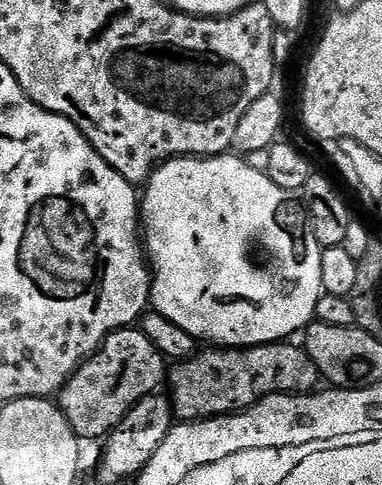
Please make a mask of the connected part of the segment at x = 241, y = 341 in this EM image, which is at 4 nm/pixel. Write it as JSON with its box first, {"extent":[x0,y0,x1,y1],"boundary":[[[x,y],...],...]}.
{"extent":[140,152,324,348],"boundary":[[[234,152],[218,154],[215,158],[171,158],[155,169],[144,189],[146,194],[144,190],[140,198],[140,230],[144,235],[144,250],[152,271],[150,300],[157,313],[168,316],[172,324],[184,328],[184,332],[188,332],[194,339],[207,338],[210,341],[207,343],[221,344],[226,348],[264,346],[268,342],[281,342],[289,339],[289,334],[294,334],[297,330],[298,333],[305,331],[306,327],[315,321],[316,304],[324,293],[320,280],[320,256],[324,247],[316,240],[310,227],[310,216],[305,205],[296,197],[295,191],[280,188],[280,184],[272,184],[266,171],[248,168],[245,157]]]}

